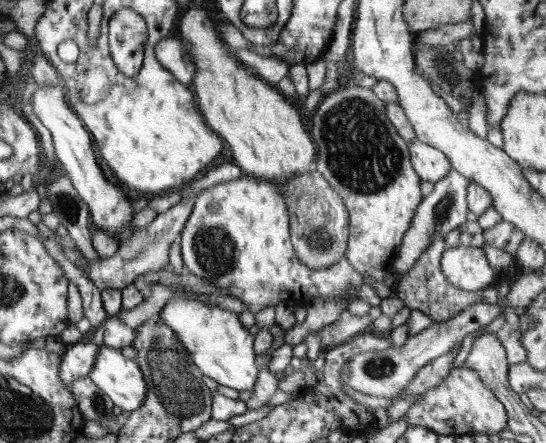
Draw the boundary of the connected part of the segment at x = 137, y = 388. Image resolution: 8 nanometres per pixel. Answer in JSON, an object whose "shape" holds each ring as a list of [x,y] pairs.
{"shape":[[[101,345],[88,376],[114,406],[129,412],[142,406],[145,377],[136,361],[125,358],[121,350]]]}

